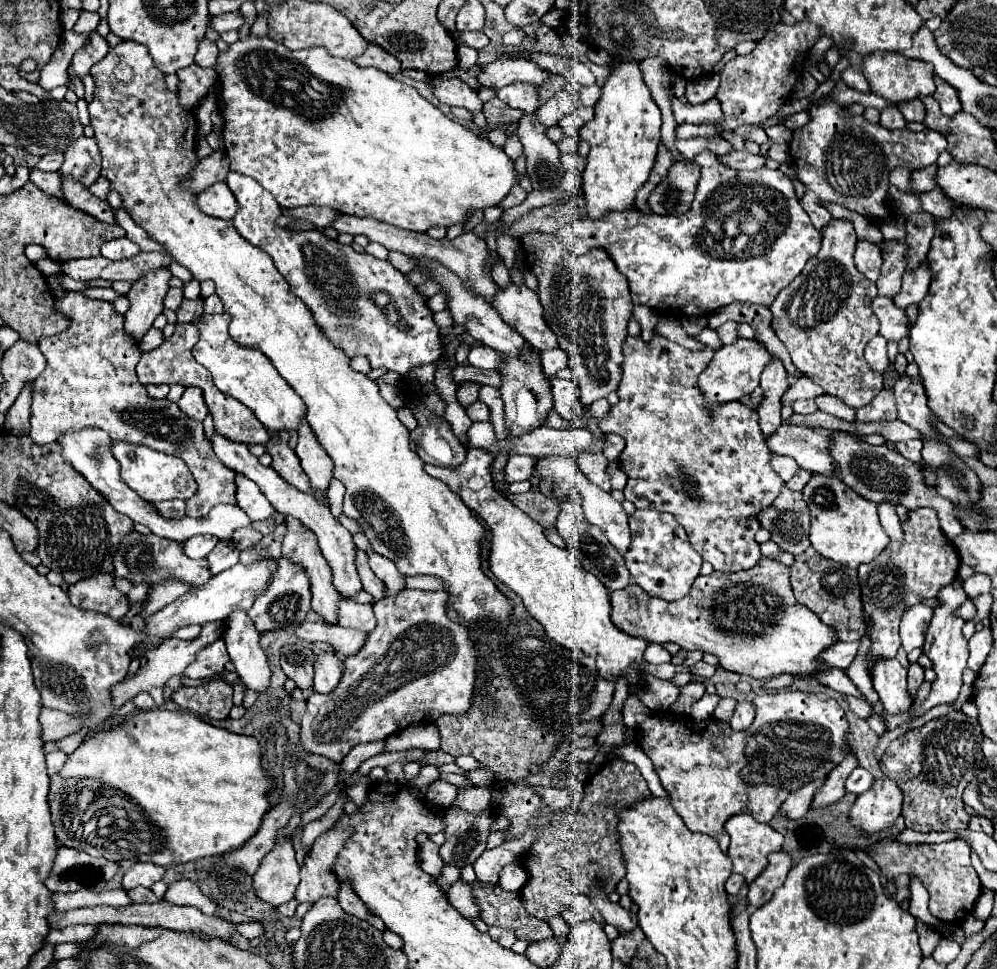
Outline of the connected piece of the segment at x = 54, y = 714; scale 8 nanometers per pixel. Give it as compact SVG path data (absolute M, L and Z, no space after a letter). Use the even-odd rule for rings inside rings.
M43 709L41 725L43 725L43 741L59 741L81 729L81 717L69 715L65 711Z

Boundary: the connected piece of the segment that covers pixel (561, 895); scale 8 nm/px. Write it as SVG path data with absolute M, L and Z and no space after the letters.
M621 759L607 761L607 775L601 775L601 787L591 787L591 803L559 811L553 815L553 823L541 827L537 843L525 853L525 871L529 873L529 879L519 891L529 915L543 921L561 915L567 897L589 895L593 881L601 881L605 893L615 889L625 877L625 865L621 863L617 845L617 813L649 797L649 793L647 781L633 763Z

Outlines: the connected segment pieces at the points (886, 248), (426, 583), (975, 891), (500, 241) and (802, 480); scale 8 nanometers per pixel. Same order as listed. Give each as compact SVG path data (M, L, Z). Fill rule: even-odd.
M905 239L899 241L883 241L881 245L881 255L883 255L883 267L881 275L877 279L877 289L879 295L889 295L895 297L901 289L901 277L905 273Z
M421 575L421 577L407 577L407 589L425 589L425 591L437 591L443 589L443 583L439 579L433 579L429 575Z
M885 839L875 843L869 855L887 875L886 888L890 894L896 893L893 890L894 877L903 873L917 875L925 885L925 889L929 891L929 911L947 925L957 925L967 915L967 911L973 911L977 897L981 895L981 883L971 865L971 847L961 839L939 845L917 845L917 843L903 845L895 843L893 839Z
M511 235L497 237L497 253L501 255L507 269L515 267L515 251L519 249L519 241L513 241Z
M801 469L791 481L787 481L787 487L789 489L793 489L793 491L801 491L803 487L805 487L805 483L811 479L811 475L813 473L809 473L809 471L805 471L805 469Z

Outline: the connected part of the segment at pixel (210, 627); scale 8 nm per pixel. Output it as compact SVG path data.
M205 623L205 625L201 625L199 637L195 637L191 641L165 639L159 647L143 651L143 655L147 655L147 665L139 667L139 671L133 677L127 677L127 679L123 679L123 683L117 683L117 687L113 687L113 691L111 691L111 703L113 703L113 707L123 707L127 701L133 701L135 695L147 693L153 687L163 687L171 677L183 675L185 667L197 657L197 651L201 651L201 647L207 647L209 643L217 641L223 635L223 629L225 629L225 623Z

